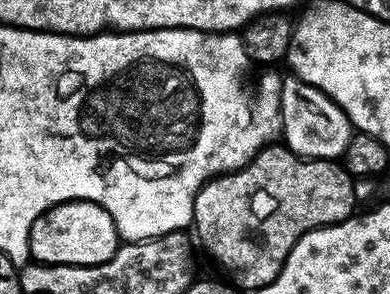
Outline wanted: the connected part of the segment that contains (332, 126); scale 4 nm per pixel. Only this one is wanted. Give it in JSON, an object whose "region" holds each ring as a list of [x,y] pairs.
{"region":[[[288,75],[282,81],[277,97],[279,116],[283,119],[282,143],[298,156],[305,156],[309,160],[338,161],[343,151],[349,146],[353,129],[349,118],[321,90],[306,84],[296,76]]]}

